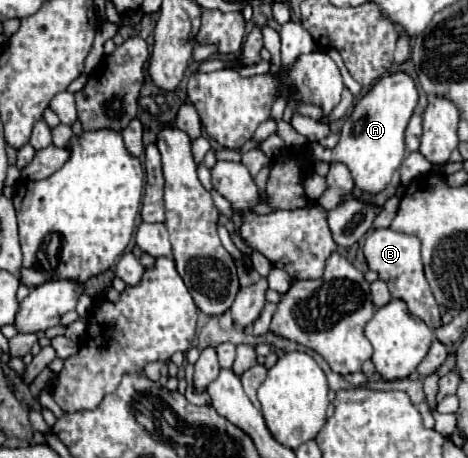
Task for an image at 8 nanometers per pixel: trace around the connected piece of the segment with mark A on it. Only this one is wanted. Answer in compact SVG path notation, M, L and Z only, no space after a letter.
M393 73L381 77L373 89L355 105L353 113L341 129L339 143L333 149L326 149L317 142L308 146L308 154L313 162L343 163L347 165L353 183L359 191L377 195L381 193L393 173L405 159L405 127L417 107L419 93L413 79L405 73Z

